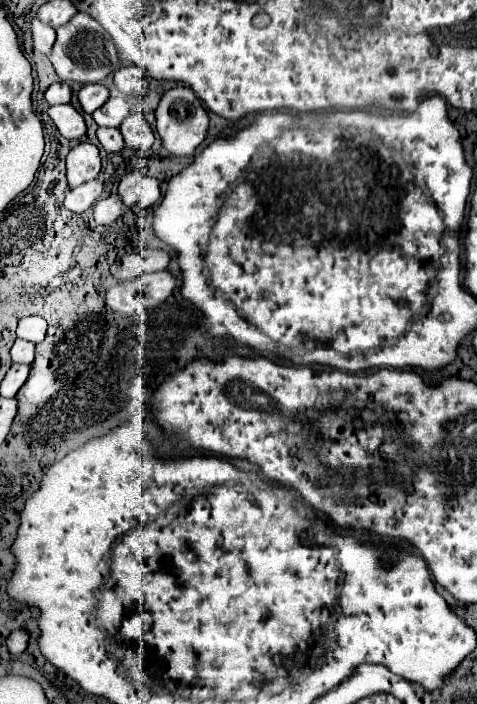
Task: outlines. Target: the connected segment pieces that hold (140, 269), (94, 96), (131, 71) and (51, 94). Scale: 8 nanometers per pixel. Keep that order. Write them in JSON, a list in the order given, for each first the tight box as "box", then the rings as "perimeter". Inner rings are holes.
[{"box":[110,250,172,280],"perimeter":[[[142,250],[138,254],[128,254],[122,260],[114,262],[110,272],[118,280],[128,280],[128,278],[136,278],[140,274],[168,268],[170,258],[172,256],[166,250]]]},{"box":[78,84,108,114],"perimeter":[[[86,84],[78,92],[78,100],[80,100],[82,110],[86,114],[92,114],[94,110],[98,110],[108,100],[108,88],[104,88],[102,84]]]},{"box":[114,66,148,98],"perimeter":[[[126,66],[114,72],[114,84],[120,92],[144,98],[148,94],[148,80],[142,66]]]},{"box":[44,82,70,106],"perimeter":[[[56,82],[52,84],[46,92],[44,92],[46,100],[50,106],[56,106],[56,104],[68,104],[70,102],[70,86],[64,84],[64,82]]]}]

